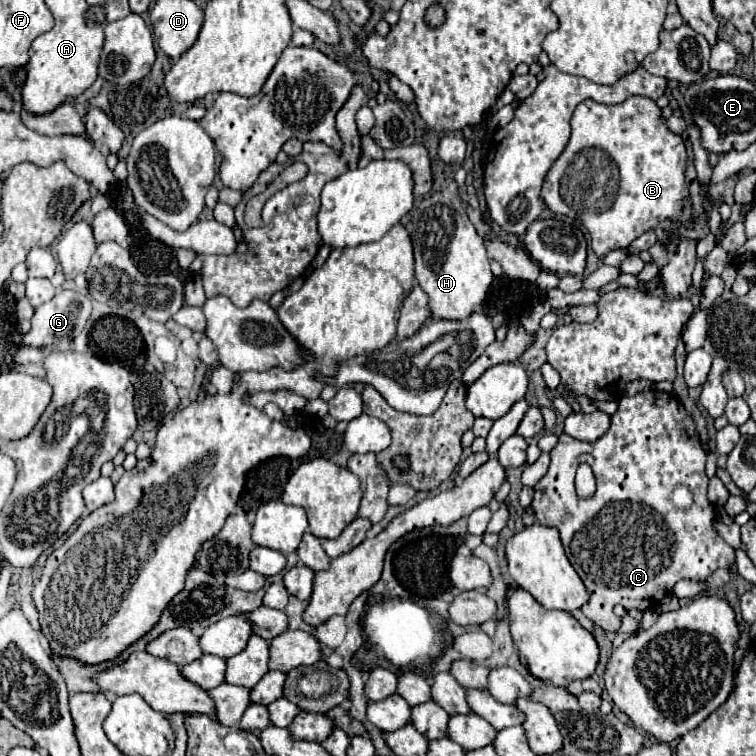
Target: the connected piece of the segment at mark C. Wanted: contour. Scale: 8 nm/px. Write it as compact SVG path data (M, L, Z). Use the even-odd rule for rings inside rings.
M650 389L634 397L622 397L618 411L612 415L610 429L600 439L588 443L562 435L558 445L550 451L550 457L552 461L548 473L534 487L532 507L538 523L556 527L560 531L566 557L590 593L590 601L582 607L582 613L592 619L594 625L602 627L604 631L616 631L618 617L610 615L616 605L646 611L656 607L662 597L670 595L672 587L680 579L700 581L720 567L732 567L734 549L726 545L716 531L716 511L714 505L710 509L710 501L706 497L706 451L702 449L692 415L672 393ZM582 463L588 463L596 477L596 493L588 499L580 499L574 489L576 469ZM678 483L686 483L694 493L694 505L686 511L676 509L668 497Z

